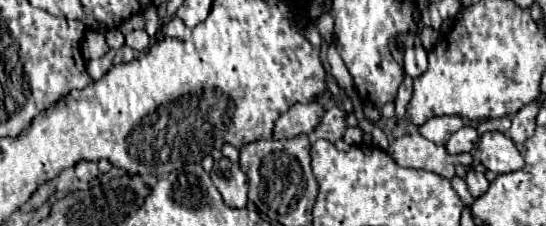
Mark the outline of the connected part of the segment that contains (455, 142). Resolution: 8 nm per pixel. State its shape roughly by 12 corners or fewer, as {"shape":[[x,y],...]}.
{"shape":[[464,126],[446,140],[448,154],[470,152],[476,130]]}

